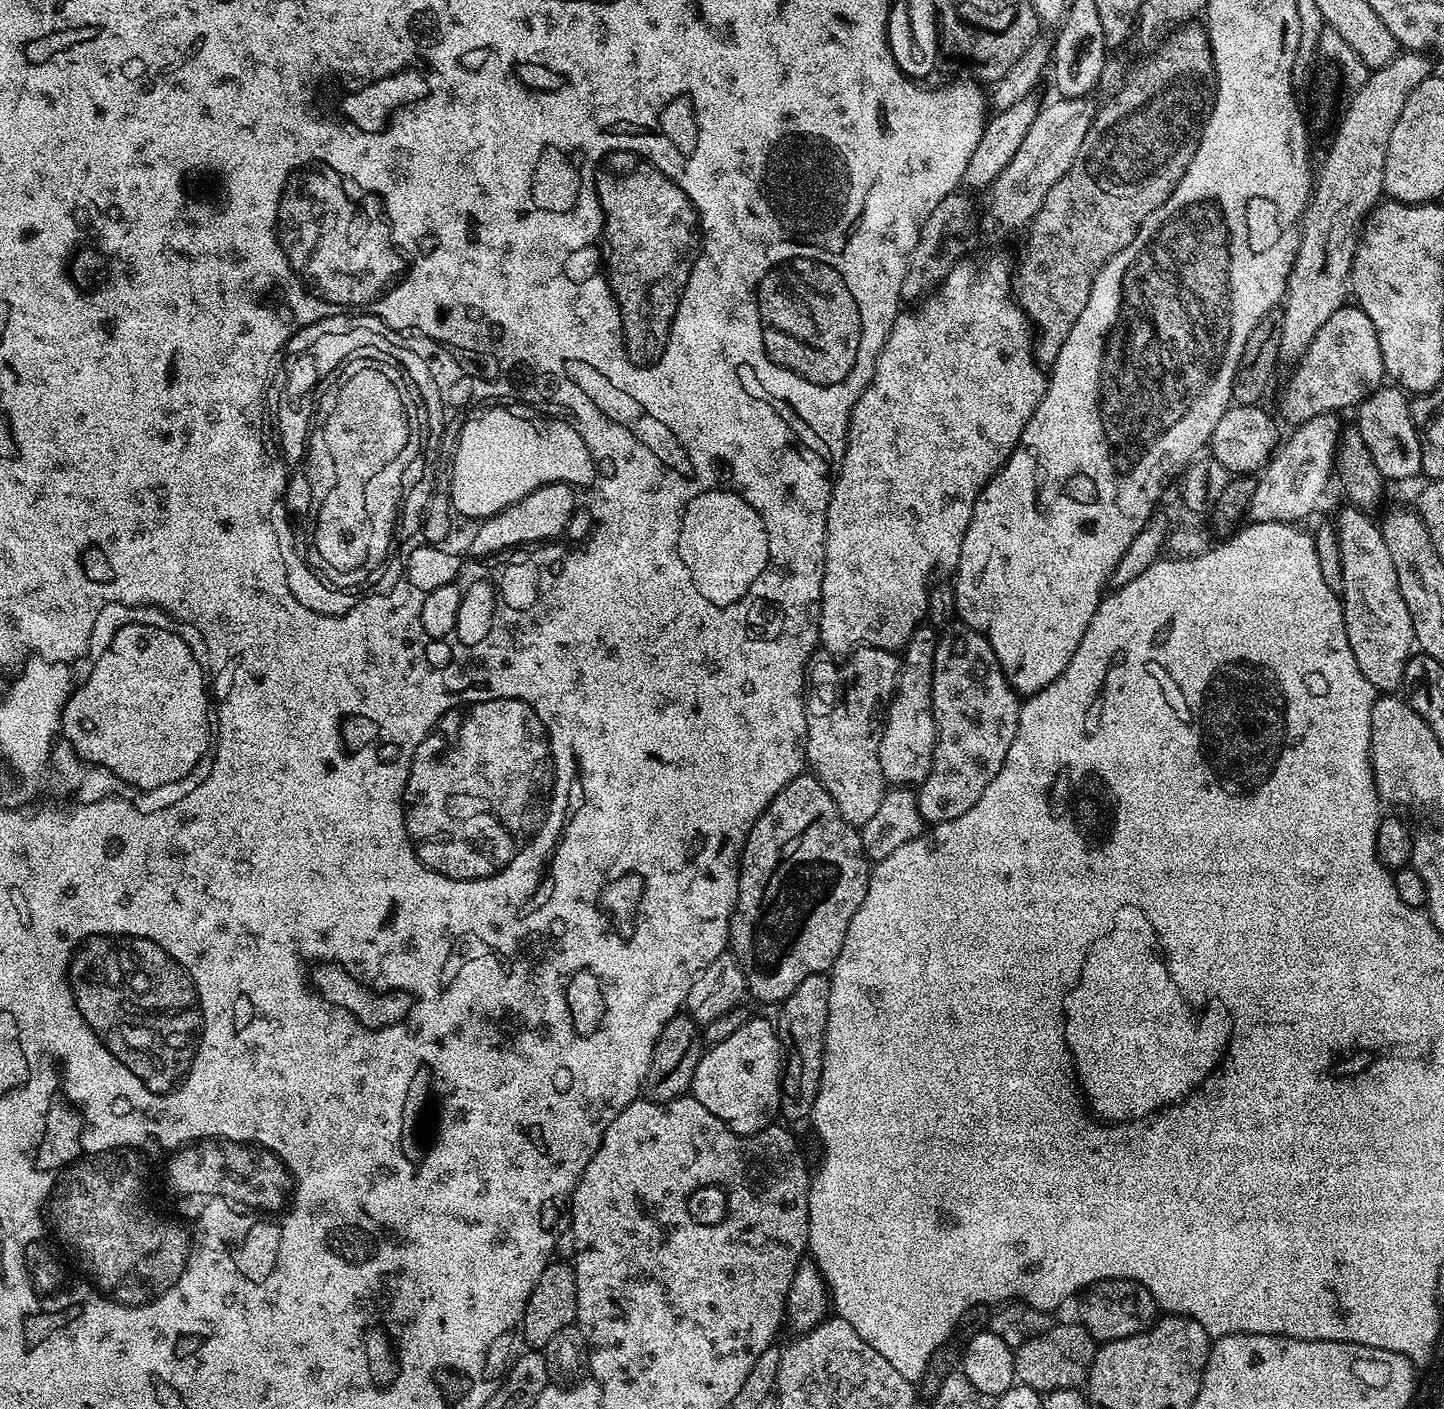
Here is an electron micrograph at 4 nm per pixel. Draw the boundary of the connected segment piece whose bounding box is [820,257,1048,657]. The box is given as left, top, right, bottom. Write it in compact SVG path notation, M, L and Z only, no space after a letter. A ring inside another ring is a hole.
M1003 257L992 260L980 268L980 274L974 266L964 264L954 270L947 283L930 292L914 312L906 310L900 313L879 352L876 373L868 389L858 398L848 416L848 443L844 446L844 457L832 482L824 527L824 577L820 595L820 644L836 656L843 657L857 646L903 649L911 632L921 627L920 619L923 621L928 611L928 579L932 576L932 568L955 569L978 494L1018 447L1026 422L1030 422L1038 402L1042 402L1048 390L1045 369L1036 362L1034 329L1011 295L1012 274L1006 270L1006 264Z

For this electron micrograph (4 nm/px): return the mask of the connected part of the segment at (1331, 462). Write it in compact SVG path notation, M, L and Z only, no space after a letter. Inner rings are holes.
M1335 413L1303 419L1300 426L1275 449L1273 456L1255 479L1250 500L1268 500L1268 510L1275 516L1306 514L1321 500L1335 469L1336 444L1342 431Z

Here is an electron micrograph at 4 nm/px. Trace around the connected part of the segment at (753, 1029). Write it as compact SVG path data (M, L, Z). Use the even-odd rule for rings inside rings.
M749 1018L742 1030L730 1034L730 1038L726 1038L724 1042L711 1045L701 1055L694 1070L690 1094L698 1102L702 1102L702 1106L706 1106L706 1110L710 1110L710 1114L717 1116L730 1130L734 1130L740 1136L753 1136L763 1128L773 1127L775 1120L772 1119L780 1116L781 1079L782 1049L780 1040L776 1037L773 1021Z

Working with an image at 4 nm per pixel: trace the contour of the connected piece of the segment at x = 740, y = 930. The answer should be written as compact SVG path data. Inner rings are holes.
M792 780L776 796L780 800L780 804L784 804L784 812L780 812L780 816L776 816L776 820L764 820L759 816L752 829L748 831L748 841L744 843L744 852L740 856L740 881L738 882L736 909L732 911L732 925L728 931L730 952L740 963L740 969L744 971L744 983L747 991L751 995L753 992L762 1003L773 1004L773 1006L779 1005L790 994L794 994L794 990L798 990L798 982L802 982L802 978L818 976L832 969L846 942L850 918L854 918L862 898L866 898L870 875L870 861L864 855L857 825L846 822L842 818L842 814L838 814L838 808L834 806L830 794L826 794L826 790L821 784L796 784Z

